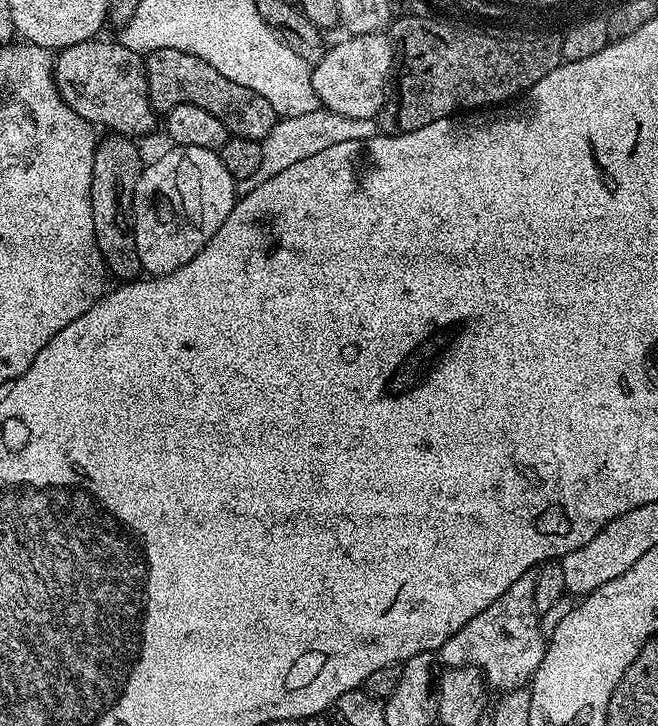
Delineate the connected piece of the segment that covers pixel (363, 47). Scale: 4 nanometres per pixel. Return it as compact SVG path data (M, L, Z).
M380 32L365 36L349 35L348 40L336 44L325 51L312 68L312 85L321 105L334 114L349 118L370 119L379 117L384 101L390 91L390 81L394 76L394 49L392 41Z

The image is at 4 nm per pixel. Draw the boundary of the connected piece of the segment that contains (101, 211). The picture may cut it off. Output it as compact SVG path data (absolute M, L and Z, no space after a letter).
M108 134L96 145L94 174L90 182L90 202L94 218L94 234L105 269L117 276L117 281L137 279L142 269L136 245L136 229L132 215L132 203L142 171L137 141L124 134Z

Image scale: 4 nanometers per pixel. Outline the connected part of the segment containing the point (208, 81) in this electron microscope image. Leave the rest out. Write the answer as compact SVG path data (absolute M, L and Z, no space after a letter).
M156 50L145 57L148 96L158 112L167 112L176 105L194 105L207 110L227 126L232 136L262 141L278 121L276 111L266 98L233 82L202 58L185 51Z

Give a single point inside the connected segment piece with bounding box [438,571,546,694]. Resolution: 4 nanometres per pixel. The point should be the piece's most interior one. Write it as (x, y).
(504, 644)

